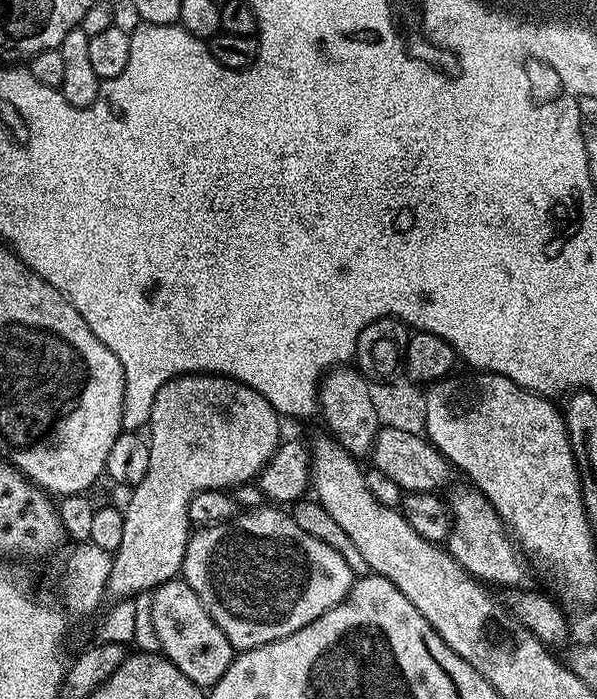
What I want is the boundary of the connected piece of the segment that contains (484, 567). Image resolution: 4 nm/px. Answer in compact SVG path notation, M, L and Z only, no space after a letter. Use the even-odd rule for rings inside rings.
M467 486L468 488L451 489L452 496L447 497L448 507L452 510L452 529L446 541L446 547L450 555L456 559L464 567L464 571L469 576L476 577L477 580L485 585L504 584L505 589L515 588L523 585L524 579L528 576L528 568L530 572L530 564L523 552L520 551L513 535L509 532L508 527L502 522L502 518L498 514L498 510L494 510L492 503L481 494L475 486Z

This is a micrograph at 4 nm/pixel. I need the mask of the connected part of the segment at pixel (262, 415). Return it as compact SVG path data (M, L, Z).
M211 374L177 376L176 379L166 382L162 386L162 390L158 390L158 394L154 398L154 406L152 407L152 418L146 425L146 432L150 437L148 440L150 466L146 469L146 478L142 478L142 482L138 482L136 487L131 489L129 496L132 497L129 498L128 505L123 505L122 508L124 514L122 542L119 551L113 555L112 565L110 566L110 578L108 579L108 587L106 589L109 597L136 598L139 592L144 592L144 594L151 593L152 589L157 588L162 582L181 575L184 566L184 551L188 545L188 537L190 535L188 503L194 498L194 494L198 494L202 490L218 490L219 488L233 490L239 487L240 484L255 481L264 467L270 463L272 455L274 455L282 443L280 423L282 423L280 413L274 410L274 406L270 406L270 402L266 402L266 398L262 398L262 394L258 394L258 390L250 390L250 386L246 386L237 380L231 380L229 376L213 376Z

